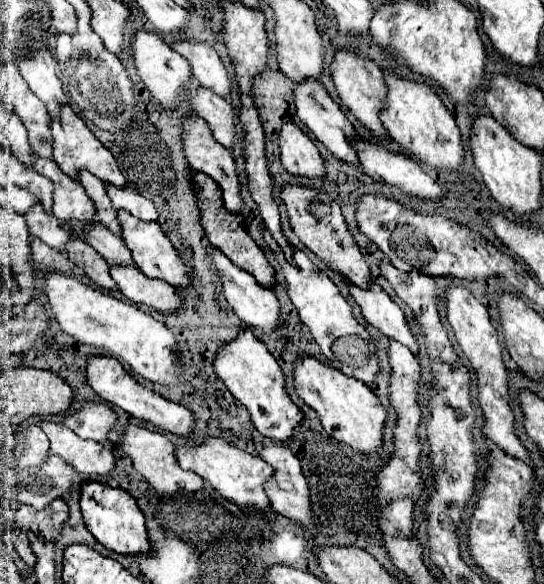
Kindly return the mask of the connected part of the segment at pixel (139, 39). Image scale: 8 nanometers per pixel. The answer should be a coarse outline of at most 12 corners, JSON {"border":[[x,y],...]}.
{"border":[[133,34],[135,70],[165,108],[189,82],[185,58],[161,36]]}

